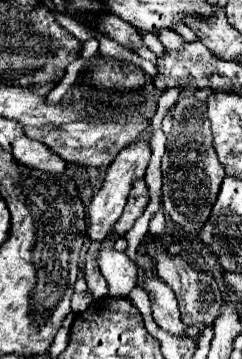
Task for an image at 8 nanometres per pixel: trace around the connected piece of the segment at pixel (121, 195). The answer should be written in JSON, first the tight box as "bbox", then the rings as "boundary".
{"bbox":[88,140,150,242],"boundary":[[[138,140],[134,142],[132,146],[124,148],[116,160],[110,164],[108,172],[106,172],[106,178],[104,178],[104,184],[100,188],[100,192],[92,198],[90,206],[88,206],[88,216],[90,216],[90,222],[88,222],[88,238],[90,242],[104,242],[108,238],[108,234],[112,232],[116,220],[120,218],[120,212],[124,210],[126,206],[126,200],[128,200],[128,192],[132,188],[132,182],[136,178],[142,178],[144,172],[146,172],[146,166],[150,162],[150,146],[148,146],[148,140]]]}

